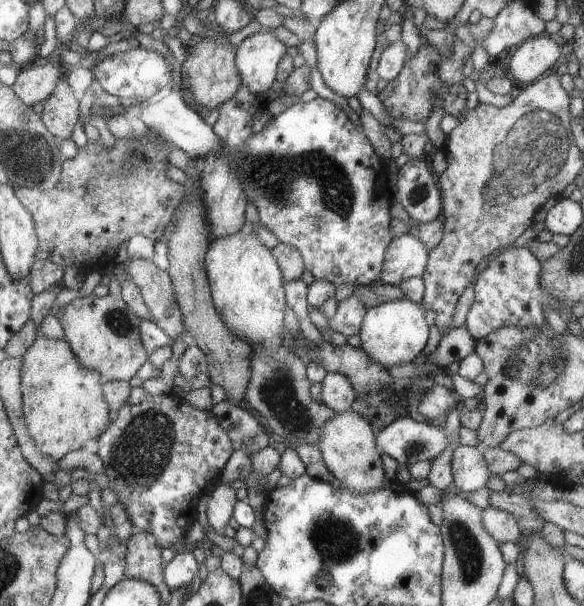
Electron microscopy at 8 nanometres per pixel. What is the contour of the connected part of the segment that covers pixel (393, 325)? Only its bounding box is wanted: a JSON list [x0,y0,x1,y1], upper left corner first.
[359,299,429,370]

